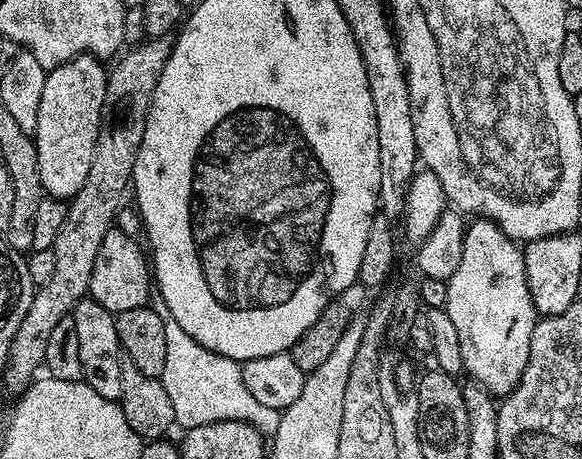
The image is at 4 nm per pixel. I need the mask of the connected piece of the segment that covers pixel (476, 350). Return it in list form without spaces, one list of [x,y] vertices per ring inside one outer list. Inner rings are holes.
[[[477,218],[466,225],[463,260],[459,260],[459,268],[455,268],[453,275],[447,279],[447,300],[443,309],[447,316],[451,316],[455,329],[459,331],[459,348],[463,348],[465,374],[472,381],[481,382],[483,388],[487,388],[494,396],[504,396],[515,389],[527,368],[531,336],[537,327],[539,315],[527,288],[522,247],[487,218]]]

